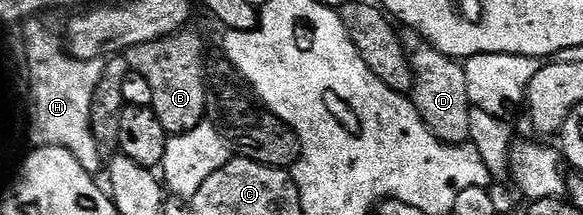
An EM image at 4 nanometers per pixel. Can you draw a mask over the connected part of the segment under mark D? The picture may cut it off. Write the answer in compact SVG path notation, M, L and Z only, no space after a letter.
M406 30L401 35L401 43L409 57L409 69L413 72L411 102L419 117L436 139L444 143L460 145L469 138L469 112L471 104L467 93L467 77L464 66L452 55L444 55L421 38L416 31Z

